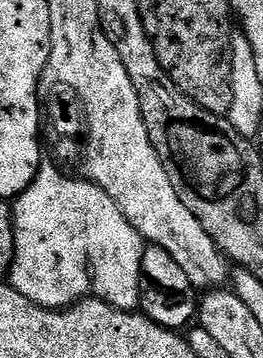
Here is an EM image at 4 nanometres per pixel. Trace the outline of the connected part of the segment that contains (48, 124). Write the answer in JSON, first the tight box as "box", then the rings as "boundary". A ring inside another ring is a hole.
{"box":[39,52,99,188],"boundary":[[[52,52],[39,79],[39,122],[41,148],[46,163],[60,170],[72,168],[67,170],[81,173],[82,179],[87,180],[89,186],[99,188],[99,180],[95,180],[95,172],[91,172],[91,108],[87,108],[83,92],[79,92],[75,84],[67,84],[67,80],[55,72],[55,55]]]}

